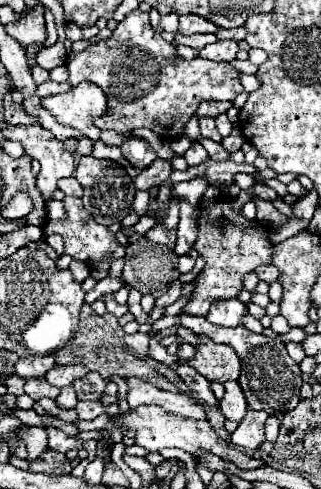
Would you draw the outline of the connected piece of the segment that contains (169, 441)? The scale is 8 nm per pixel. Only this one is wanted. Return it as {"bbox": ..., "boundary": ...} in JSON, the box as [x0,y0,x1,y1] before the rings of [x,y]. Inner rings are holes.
{"bbox":[113,405,267,469],"boundary":[[[141,405],[139,409],[129,411],[127,415],[115,415],[113,419],[115,419],[115,423],[119,427],[123,427],[123,423],[125,423],[127,429],[135,433],[135,443],[141,445],[141,447],[145,447],[147,451],[161,451],[165,447],[177,447],[177,449],[189,451],[193,455],[199,455],[203,451],[211,453],[211,455],[217,455],[217,457],[225,459],[227,463],[235,463],[239,469],[257,469],[257,467],[265,467],[267,465],[263,459],[255,459],[247,451],[237,449],[235,445],[223,441],[213,431],[213,427],[211,427],[209,421],[195,421],[195,419],[177,417],[177,415],[171,415],[165,409],[155,407],[155,405]]]}

